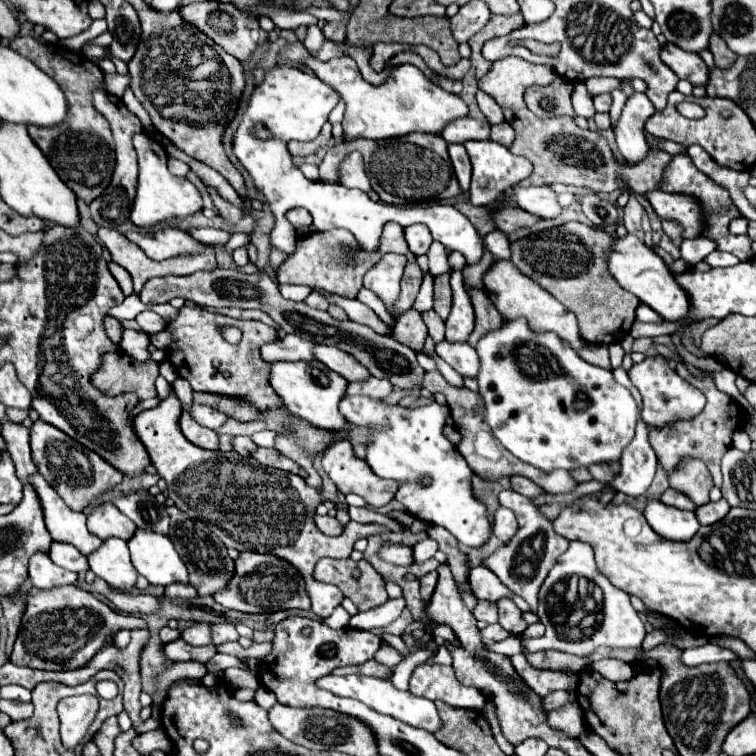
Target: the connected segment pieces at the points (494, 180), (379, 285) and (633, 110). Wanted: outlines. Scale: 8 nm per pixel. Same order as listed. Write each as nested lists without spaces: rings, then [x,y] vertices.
[[[469,140],[463,144],[469,152],[471,164],[473,164],[473,180],[471,180],[471,188],[469,188],[469,202],[473,206],[489,206],[493,204],[497,198],[501,198],[501,194],[505,190],[509,190],[509,186],[517,186],[521,180],[529,178],[529,174],[533,172],[533,164],[527,158],[515,156],[509,152],[509,148],[493,142],[493,140]]]
[[[388,253],[363,278],[363,286],[375,292],[383,300],[385,308],[393,308],[399,298],[400,281],[406,264],[404,255]]]
[[[633,94],[631,98],[627,98],[619,124],[615,128],[615,138],[619,152],[631,166],[639,164],[639,160],[643,160],[651,150],[643,136],[643,122],[653,112],[653,104],[645,94]]]

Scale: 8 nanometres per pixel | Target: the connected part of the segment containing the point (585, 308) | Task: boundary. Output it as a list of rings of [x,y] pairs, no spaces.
[[[569,222],[559,228],[551,228],[551,230],[545,230],[539,234],[531,234],[523,240],[511,242],[511,262],[525,276],[529,276],[533,282],[537,282],[543,290],[547,290],[553,298],[561,300],[561,304],[577,316],[579,334],[589,344],[621,342],[629,334],[629,330],[635,322],[635,308],[639,306],[637,296],[633,296],[627,290],[623,290],[621,286],[617,286],[617,280],[613,280],[613,276],[609,274],[607,262],[609,262],[611,252],[613,252],[613,238],[609,234],[605,234],[603,230],[591,228],[581,222]]]

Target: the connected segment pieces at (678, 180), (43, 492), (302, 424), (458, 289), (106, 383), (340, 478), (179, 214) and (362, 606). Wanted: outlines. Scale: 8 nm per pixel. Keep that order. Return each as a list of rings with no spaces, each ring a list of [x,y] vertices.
[[[673,156],[671,164],[665,168],[665,176],[663,176],[663,182],[661,182],[661,190],[663,192],[685,192],[685,194],[693,194],[699,198],[705,214],[707,214],[707,230],[705,230],[705,236],[715,240],[717,242],[717,250],[725,250],[725,252],[731,252],[735,254],[739,260],[745,260],[745,258],[753,258],[753,252],[749,248],[751,240],[747,236],[733,236],[729,234],[727,226],[729,226],[729,220],[731,218],[737,218],[739,216],[739,210],[733,206],[731,198],[729,198],[729,192],[721,186],[717,186],[709,176],[701,174],[701,170],[697,170],[697,166],[693,166],[691,158],[689,156]]]
[[[41,474],[31,476],[29,482],[39,494],[51,538],[55,542],[71,542],[85,556],[93,554],[93,550],[101,546],[101,540],[87,530],[85,514],[69,510],[67,504],[61,502],[61,496],[45,482],[45,478],[41,478]]]
[[[295,418],[293,422],[295,438],[289,438],[285,434],[277,436],[275,448],[285,454],[287,458],[293,458],[303,470],[307,470],[307,484],[317,488],[321,493],[322,480],[318,472],[313,467],[313,456],[319,450],[323,450],[329,442],[329,430],[321,430],[315,426],[309,426],[305,420]]]
[[[459,270],[451,272],[451,288],[453,288],[453,308],[445,322],[447,324],[445,340],[467,342],[475,326],[475,314],[473,314],[473,304],[463,288],[463,276]]]
[[[121,350],[103,356],[99,374],[93,374],[93,384],[107,396],[117,396],[123,392],[135,392],[141,400],[153,398],[155,378],[159,376],[159,364],[137,362]]]
[[[349,440],[335,442],[323,456],[323,470],[333,480],[339,492],[359,494],[367,506],[381,508],[389,504],[397,492],[395,480],[383,480],[369,470],[369,464],[353,454]]]
[[[141,132],[133,138],[133,144],[139,156],[139,186],[137,186],[137,196],[131,210],[131,222],[137,228],[151,228],[155,224],[161,224],[173,218],[183,220],[203,210],[203,200],[199,190],[187,178],[173,176],[167,170],[167,154],[159,142],[151,140],[147,134]]]
[[[321,558],[315,566],[313,576],[319,582],[335,584],[345,594],[345,598],[349,598],[359,608],[359,612],[375,608],[387,600],[385,580],[365,560],[353,562],[351,558]]]

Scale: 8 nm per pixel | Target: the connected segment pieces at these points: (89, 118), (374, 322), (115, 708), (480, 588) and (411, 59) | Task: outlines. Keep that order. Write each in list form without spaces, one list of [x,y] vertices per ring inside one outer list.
[[[17,36],[9,40],[9,48],[29,58],[33,64],[37,64],[45,74],[57,80],[57,84],[65,92],[67,102],[69,102],[67,120],[53,128],[29,126],[29,136],[41,148],[41,152],[45,154],[49,164],[55,168],[59,178],[77,194],[77,198],[91,204],[109,186],[111,176],[113,176],[113,166],[115,166],[113,134],[111,134],[109,122],[93,106],[93,90],[103,88],[101,68],[79,52],[71,52],[55,44],[51,46],[31,36]]]
[[[329,294],[329,296],[327,296],[327,302],[329,302],[329,304],[337,304],[337,306],[341,306],[341,308],[347,312],[349,320],[355,320],[355,322],[361,322],[361,324],[367,324],[369,328],[373,328],[373,330],[379,332],[379,334],[389,334],[389,328],[377,318],[377,314],[375,314],[369,306],[361,304],[359,300],[337,298],[335,294]]]
[[[119,692],[119,696],[113,698],[113,700],[103,700],[103,698],[99,698],[99,712],[97,712],[97,718],[93,720],[93,724],[91,724],[89,732],[87,732],[87,736],[83,738],[83,744],[89,742],[89,740],[93,740],[95,732],[101,728],[101,724],[103,724],[109,716],[117,716],[117,714],[121,714],[121,712],[123,712],[123,698],[121,698],[121,692]]]
[[[477,566],[469,572],[469,586],[479,600],[491,600],[491,602],[497,602],[501,598],[509,598],[513,602],[521,600],[505,584],[501,584],[501,580],[493,572],[489,572],[483,566]]]
[[[401,52],[401,54],[393,56],[389,62],[391,62],[391,64],[413,64],[413,66],[417,66],[419,70],[423,70],[423,74],[431,74],[431,70],[425,66],[425,62],[423,62],[417,54],[413,54],[413,52]]]

